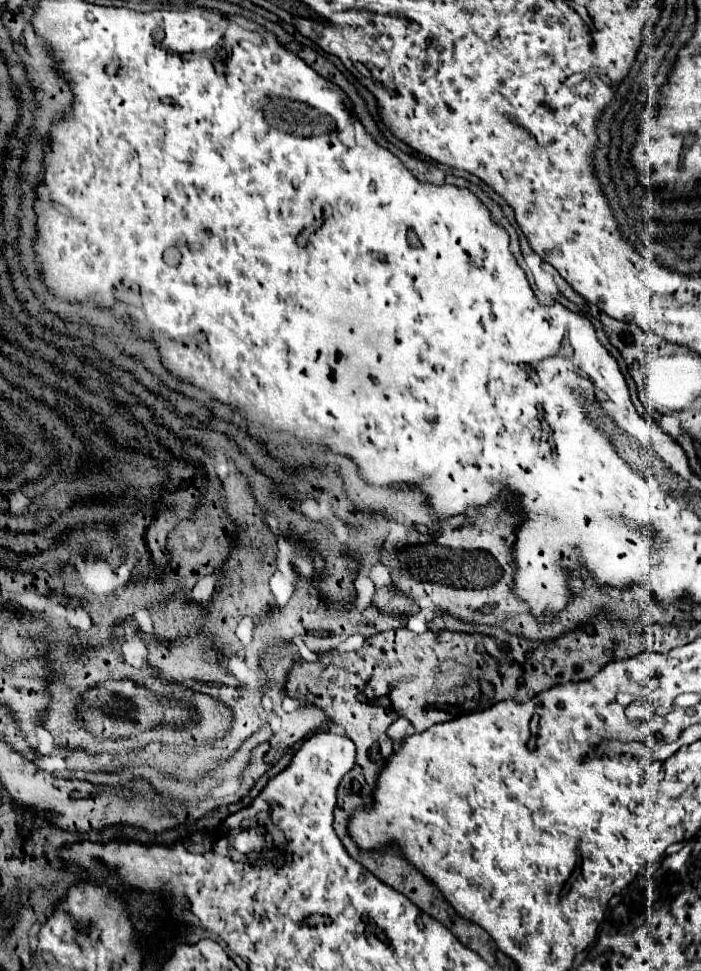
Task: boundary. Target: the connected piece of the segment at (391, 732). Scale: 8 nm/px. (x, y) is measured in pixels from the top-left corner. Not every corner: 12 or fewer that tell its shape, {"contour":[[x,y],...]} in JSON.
{"contour":[[406,717],[390,725],[388,737],[396,745],[408,737],[412,729]]}

